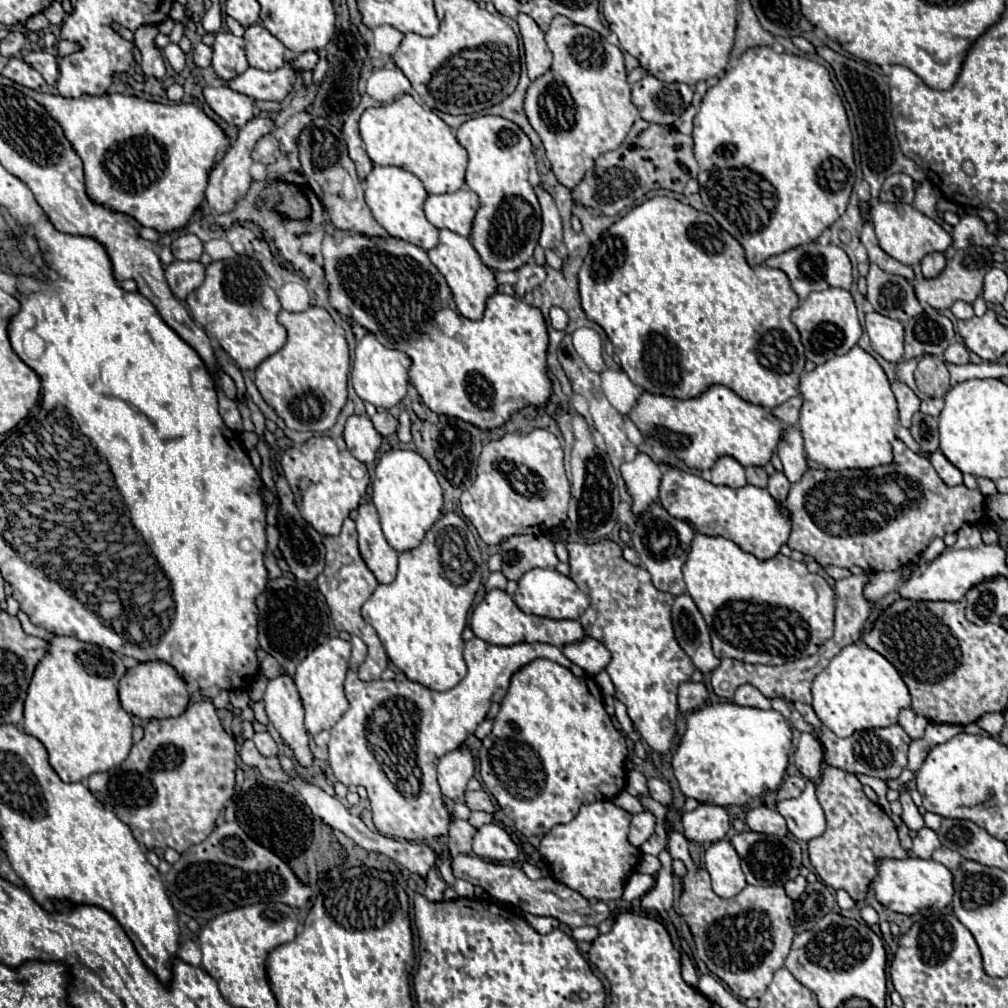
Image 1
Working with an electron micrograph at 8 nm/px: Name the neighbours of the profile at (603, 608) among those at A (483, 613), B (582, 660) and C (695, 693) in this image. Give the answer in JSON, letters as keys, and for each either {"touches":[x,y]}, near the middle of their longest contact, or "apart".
{"A":{"touches":[583,628]},"B":{"touches":[605,647]},"C":{"touches":[677,694]}}

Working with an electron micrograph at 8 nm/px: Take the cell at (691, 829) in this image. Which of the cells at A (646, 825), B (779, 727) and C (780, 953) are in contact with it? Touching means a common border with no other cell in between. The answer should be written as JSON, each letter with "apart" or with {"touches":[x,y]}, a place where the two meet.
{"A":"apart","B":{"touches":[712,806]},"C":{"touches":[685,836]}}

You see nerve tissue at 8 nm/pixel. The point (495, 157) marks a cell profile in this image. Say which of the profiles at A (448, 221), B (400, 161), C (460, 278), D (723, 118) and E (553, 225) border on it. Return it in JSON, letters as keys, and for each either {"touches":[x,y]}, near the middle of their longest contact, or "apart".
{"A":{"touches":[477,208]},"B":{"touches":[467,155]},"C":{"touches":[479,255]},"D":"apart","E":{"touches":[540,215]}}

